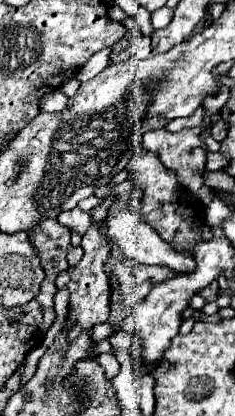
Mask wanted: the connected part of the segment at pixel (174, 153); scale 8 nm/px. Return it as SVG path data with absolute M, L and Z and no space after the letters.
M206 118L200 126L196 128L184 128L180 132L168 132L168 130L152 130L144 136L144 150L152 150L158 154L160 162L176 172L176 178L180 182L186 182L186 190L204 206L208 208L210 202L212 202L212 190L204 184L204 164L206 164L206 156L208 156L208 146L202 142L200 134L210 126L210 120Z

